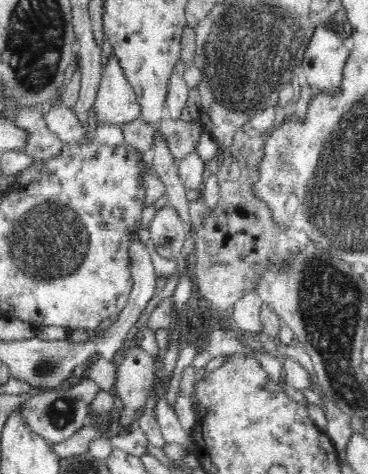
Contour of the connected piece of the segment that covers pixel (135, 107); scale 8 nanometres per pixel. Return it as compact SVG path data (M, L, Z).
M116 53L110 54L108 64L102 69L101 78L93 104L97 124L114 124L120 129L122 124L140 118L141 106L137 94L124 75Z

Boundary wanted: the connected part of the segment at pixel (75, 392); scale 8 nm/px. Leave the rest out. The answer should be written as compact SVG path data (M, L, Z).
M84 378L79 381L75 380L74 382L66 383L63 387L57 389L44 390L35 396L27 398L24 406L20 407L22 407L23 414L25 414L25 418L28 420L28 427L32 428L32 431L47 439L50 443L56 444L71 437L86 424L86 420L91 413L91 402L95 400L98 394L100 394L98 384L92 379Z

